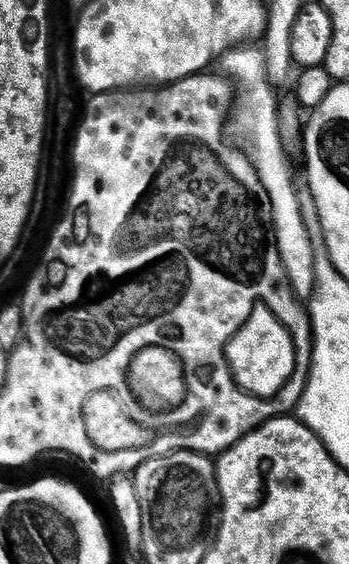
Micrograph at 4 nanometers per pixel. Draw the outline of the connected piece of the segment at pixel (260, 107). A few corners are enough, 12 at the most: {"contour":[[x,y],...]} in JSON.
{"contour":[[259,48],[226,57],[230,133],[272,204],[292,292],[311,298],[312,246]]}

